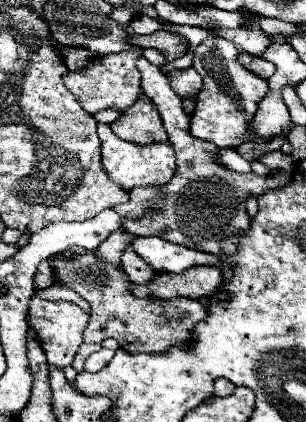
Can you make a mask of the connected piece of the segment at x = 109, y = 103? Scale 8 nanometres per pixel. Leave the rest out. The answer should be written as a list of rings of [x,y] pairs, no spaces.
[[[131,48],[129,52],[121,52],[121,54],[95,56],[91,60],[89,68],[83,70],[83,74],[67,72],[63,82],[69,88],[69,92],[73,92],[81,100],[81,106],[87,112],[95,114],[105,108],[115,108],[115,110],[123,112],[137,102],[139,92],[141,92],[141,78],[137,72],[137,56],[139,54],[141,54],[141,48]]]

